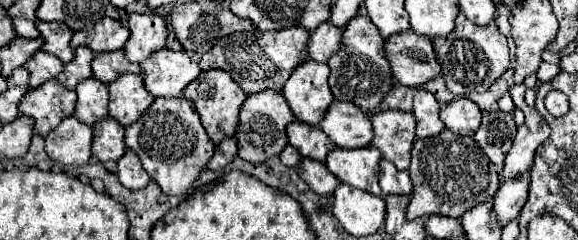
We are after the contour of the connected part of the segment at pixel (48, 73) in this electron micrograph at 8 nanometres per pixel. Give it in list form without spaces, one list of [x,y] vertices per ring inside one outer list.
[[[37,51],[37,55],[33,55],[33,59],[29,59],[29,63],[25,63],[25,67],[31,73],[31,89],[43,85],[49,79],[55,79],[61,71],[63,71],[63,63],[61,59],[57,59],[55,55]]]

